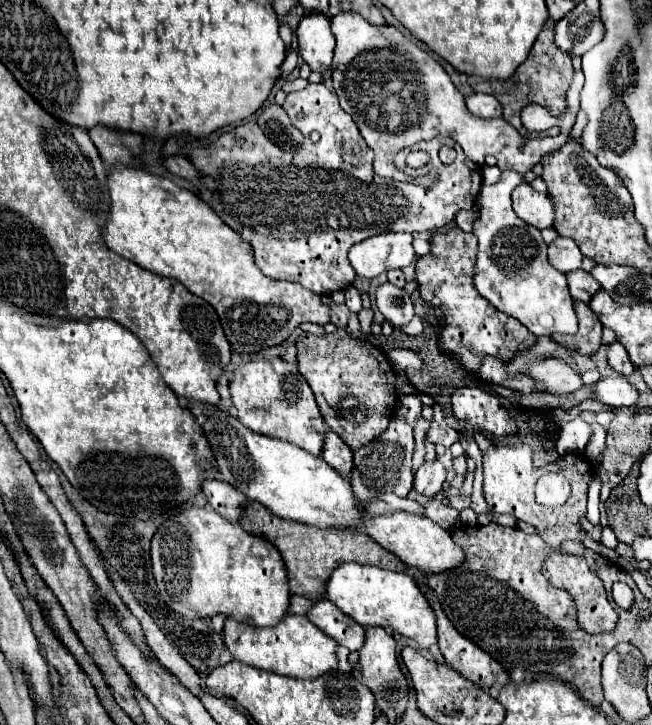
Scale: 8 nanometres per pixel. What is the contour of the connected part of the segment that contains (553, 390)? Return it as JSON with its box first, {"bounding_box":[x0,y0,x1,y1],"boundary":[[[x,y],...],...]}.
{"bounding_box":[528,358,582,394],"boundary":[[[544,358],[534,360],[532,368],[528,370],[528,376],[536,382],[546,386],[548,394],[568,394],[582,386],[582,378],[576,368],[572,368],[568,362],[558,358]]]}

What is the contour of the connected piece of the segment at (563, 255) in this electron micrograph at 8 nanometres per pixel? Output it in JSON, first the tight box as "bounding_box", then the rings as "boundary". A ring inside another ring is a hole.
{"bounding_box":[548,236,582,274],"boundary":[[[558,236],[548,246],[548,258],[550,258],[550,264],[554,264],[554,268],[564,274],[582,266],[582,252],[580,252],[578,244],[574,240],[562,238],[562,236]]]}

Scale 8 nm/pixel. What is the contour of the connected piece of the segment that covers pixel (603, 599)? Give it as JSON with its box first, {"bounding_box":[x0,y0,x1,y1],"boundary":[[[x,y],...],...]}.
{"bounding_box":[542,552,618,634],"boundary":[[[552,552],[552,556],[544,562],[542,572],[544,572],[544,576],[548,578],[548,582],[552,586],[566,590],[574,598],[576,608],[578,608],[578,624],[584,632],[588,632],[588,634],[606,634],[606,632],[612,632],[616,628],[618,614],[614,612],[614,608],[608,602],[602,580],[594,572],[590,572],[584,558]]]}

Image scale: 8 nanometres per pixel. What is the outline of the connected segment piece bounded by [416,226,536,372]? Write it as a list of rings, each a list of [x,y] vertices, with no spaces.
[[[454,226],[448,232],[436,232],[430,238],[430,252],[416,262],[416,282],[422,298],[438,306],[444,314],[444,328],[440,332],[440,348],[458,356],[458,360],[470,372],[478,372],[480,360],[486,354],[498,356],[502,362],[510,362],[520,350],[534,344],[536,336],[530,334],[518,320],[498,312],[488,300],[484,300],[474,284],[474,260],[476,260],[476,236],[462,232]]]

